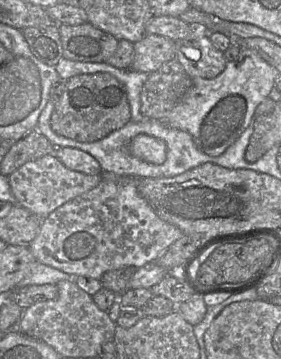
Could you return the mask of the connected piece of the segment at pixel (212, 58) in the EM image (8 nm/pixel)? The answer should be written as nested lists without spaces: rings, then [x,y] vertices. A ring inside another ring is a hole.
[[[207,34],[176,40],[175,58],[190,78],[213,79],[224,71],[227,64],[224,53],[213,45]],[[183,47],[199,49],[201,52],[200,59],[194,61],[187,58],[182,51]]]

